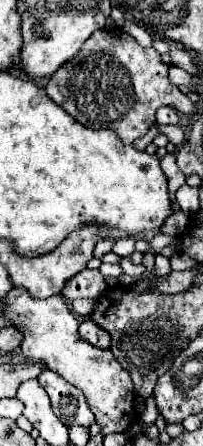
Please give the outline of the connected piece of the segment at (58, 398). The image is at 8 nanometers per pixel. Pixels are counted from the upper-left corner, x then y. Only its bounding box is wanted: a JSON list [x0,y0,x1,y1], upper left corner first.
[37,369,95,429]

